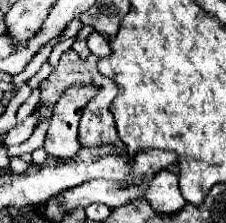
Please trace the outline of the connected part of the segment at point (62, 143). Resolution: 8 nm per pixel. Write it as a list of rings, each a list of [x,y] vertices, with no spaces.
[[[69,87],[65,97],[55,103],[51,125],[45,137],[45,151],[49,157],[63,159],[79,151],[79,119],[85,103],[89,103],[93,93],[97,93],[97,87]]]

